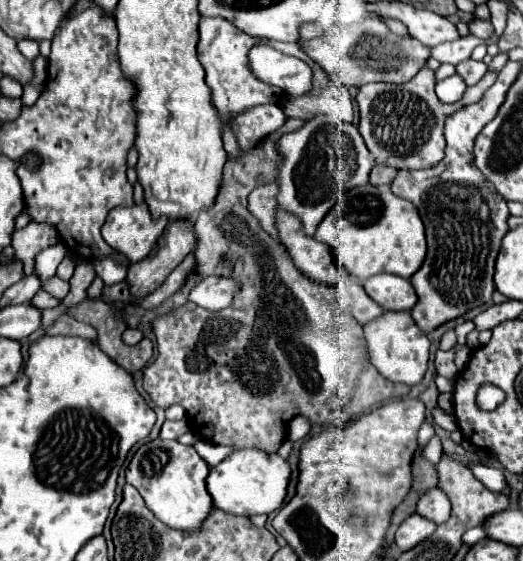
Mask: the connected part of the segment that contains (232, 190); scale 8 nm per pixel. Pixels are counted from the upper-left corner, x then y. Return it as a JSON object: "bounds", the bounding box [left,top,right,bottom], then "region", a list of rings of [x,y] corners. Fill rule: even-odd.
{"bounds":[144,119,410,453],"region":[[[286,119],[286,123],[278,129],[278,133],[270,133],[270,137],[264,137],[254,149],[244,151],[242,149],[242,157],[228,157],[226,165],[224,165],[224,177],[222,177],[222,189],[218,191],[216,203],[206,209],[206,213],[198,213],[198,219],[194,223],[194,231],[196,231],[196,257],[198,257],[198,273],[202,275],[226,275],[226,277],[234,277],[240,281],[240,293],[234,297],[234,303],[224,309],[224,311],[206,311],[206,309],[188,302],[182,309],[176,309],[172,315],[162,317],[158,321],[154,321],[154,333],[156,333],[156,341],[158,341],[158,357],[154,361],[154,365],[146,367],[144,373],[144,391],[150,395],[150,399],[154,401],[154,405],[168,409],[170,405],[182,405],[186,409],[188,423],[190,427],[204,439],[204,441],[212,441],[216,445],[232,445],[232,447],[258,447],[264,449],[268,453],[276,453],[276,449],[282,445],[282,441],[286,439],[286,425],[290,419],[294,419],[296,415],[304,415],[310,419],[310,423],[314,425],[326,425],[326,423],[346,423],[352,417],[358,417],[360,413],[390,401],[390,399],[398,399],[398,397],[406,397],[410,393],[410,387],[402,385],[402,383],[392,383],[386,381],[376,367],[370,363],[368,359],[368,351],[366,351],[366,341],[362,335],[362,325],[352,317],[352,313],[348,311],[340,311],[336,313],[336,293],[332,287],[324,287],[324,285],[316,285],[312,283],[308,277],[302,277],[302,273],[292,265],[290,257],[284,253],[284,249],[274,243],[258,225],[258,221],[254,221],[254,217],[248,211],[248,195],[256,189],[262,187],[266,181],[272,181],[272,177],[276,175],[276,169],[280,165],[280,153],[276,149],[276,141],[278,137],[282,137],[284,133],[296,131],[304,125],[304,121],[300,119]]]}

